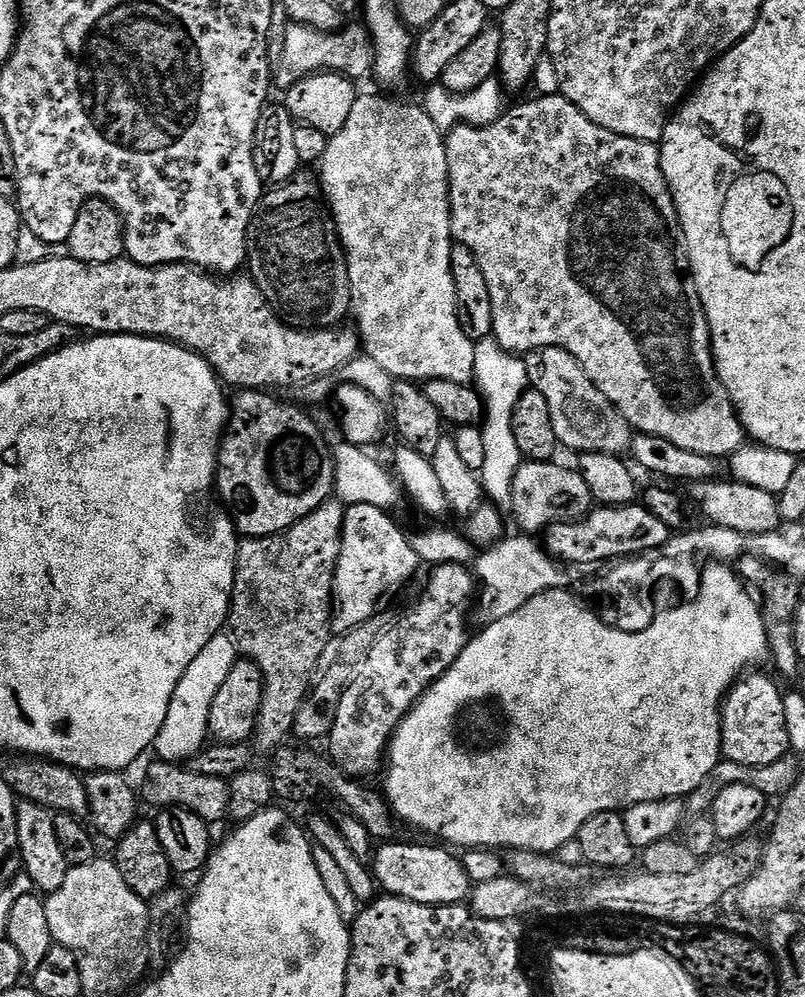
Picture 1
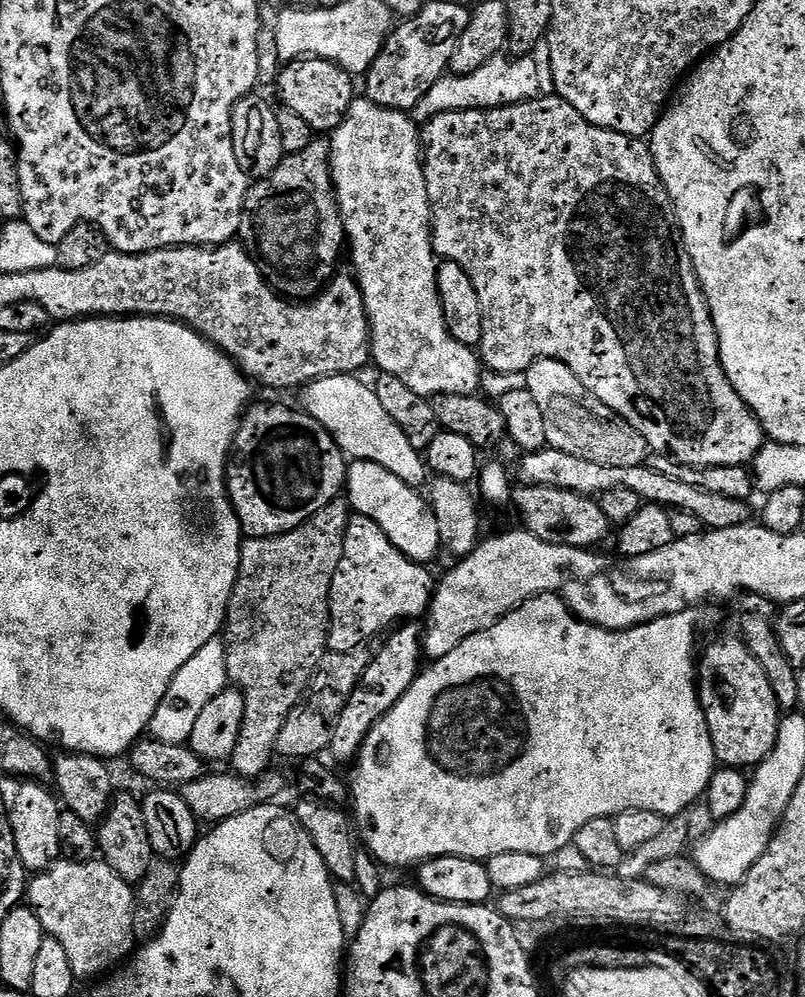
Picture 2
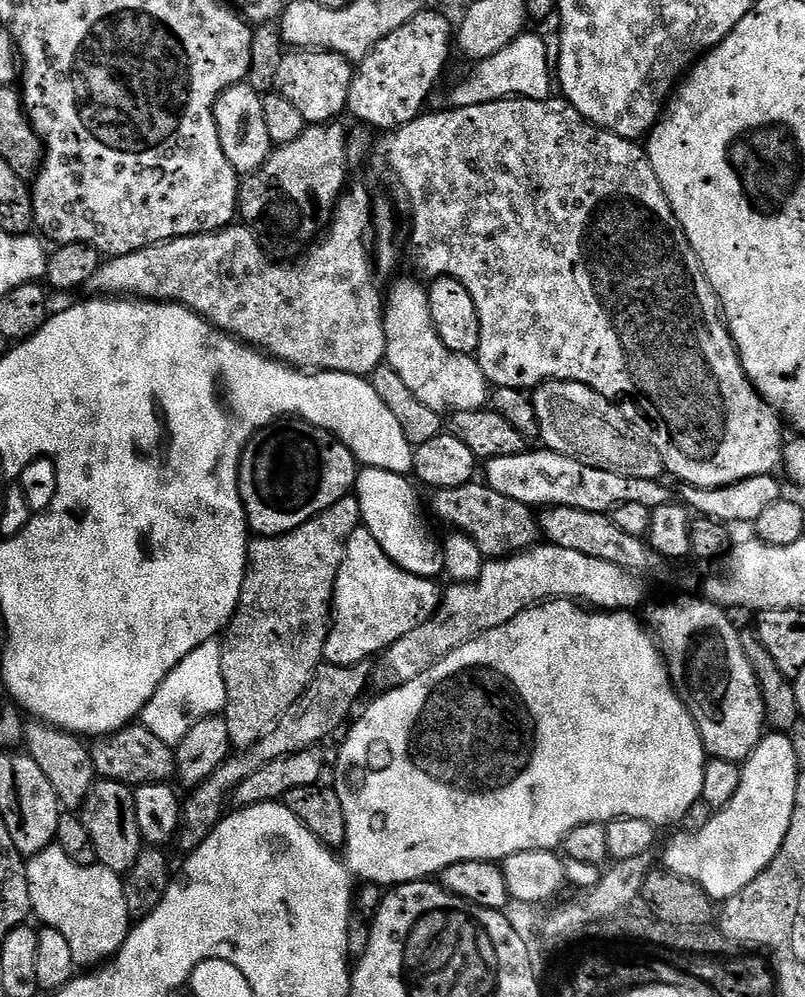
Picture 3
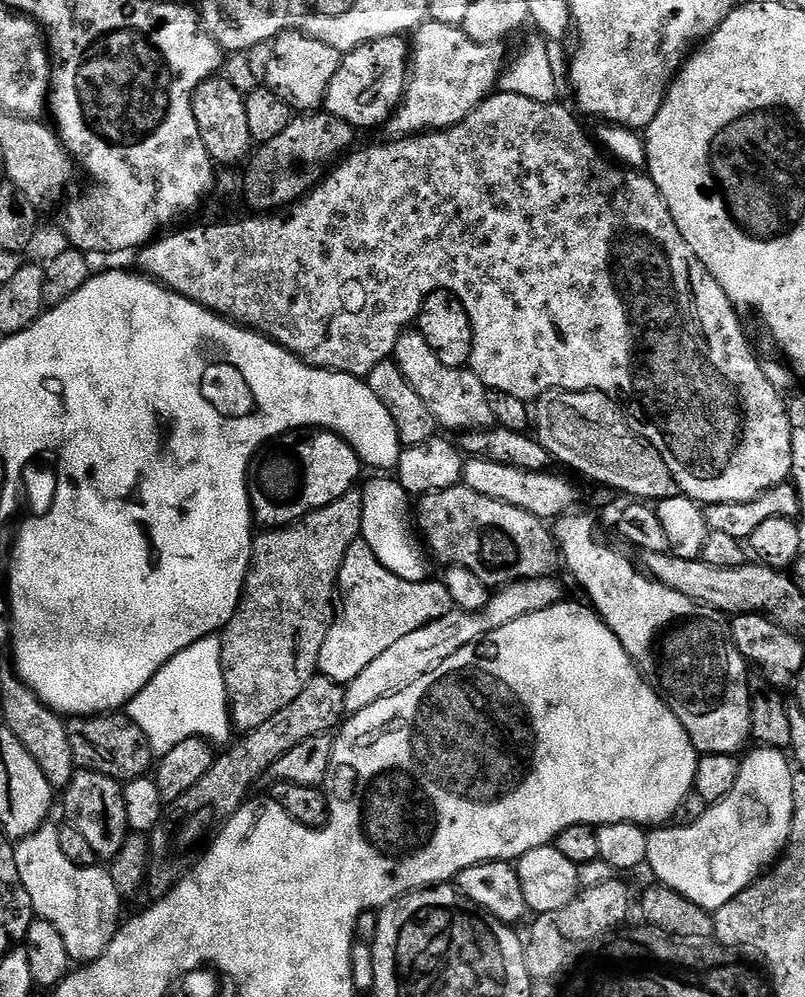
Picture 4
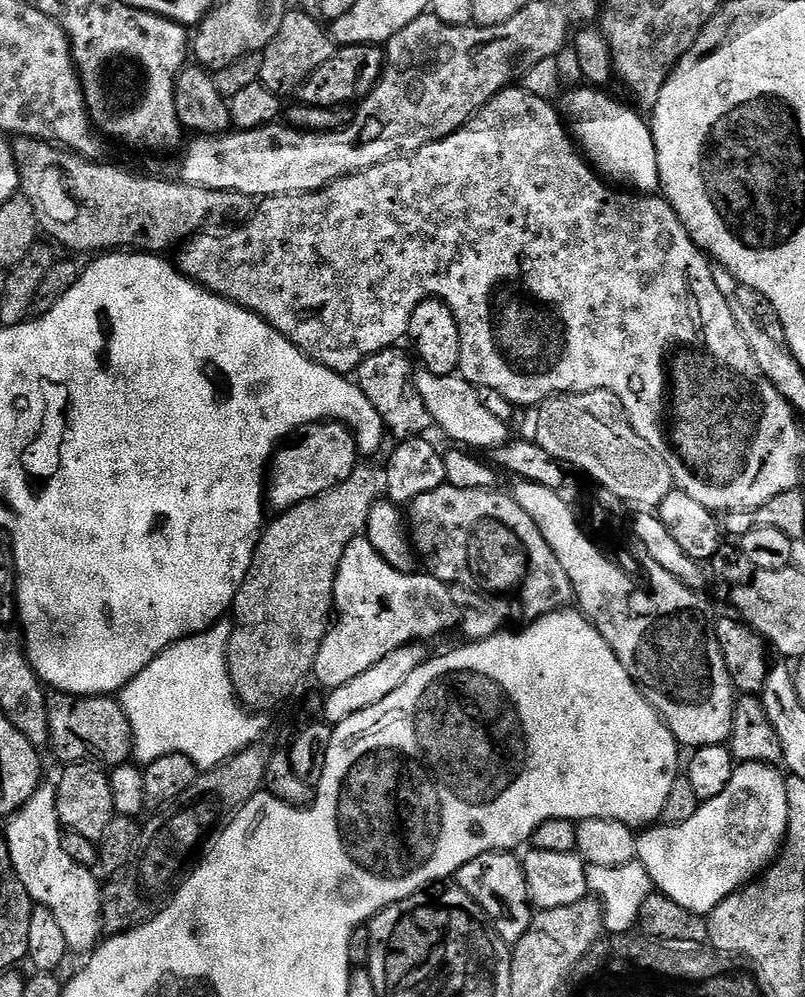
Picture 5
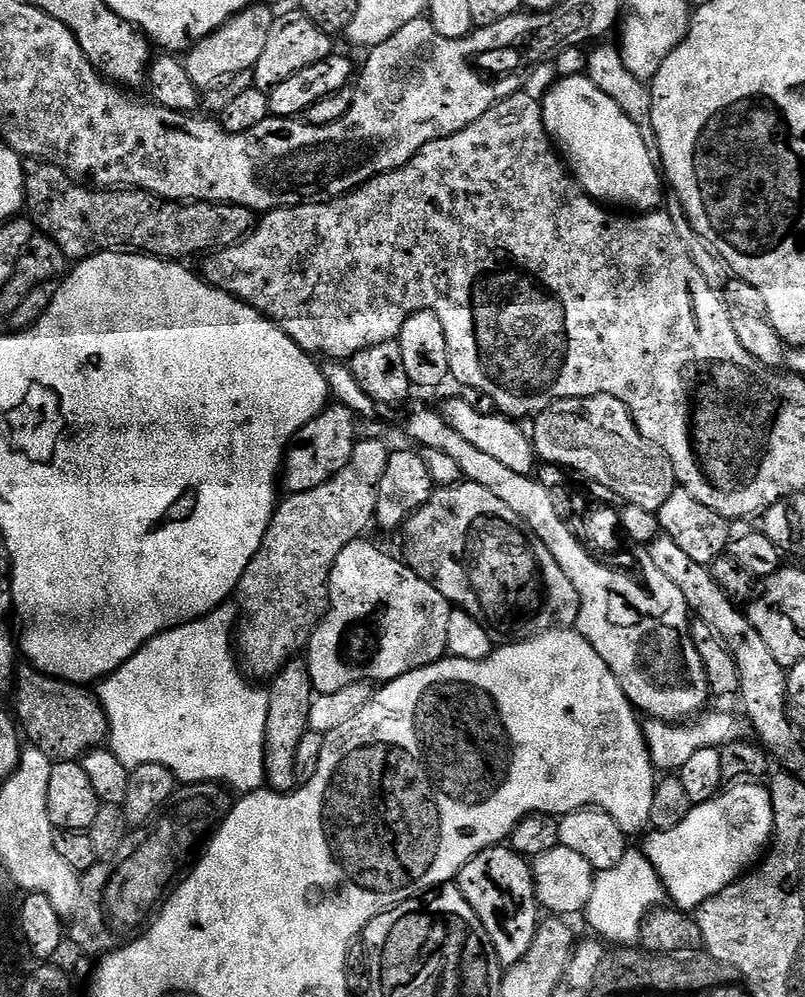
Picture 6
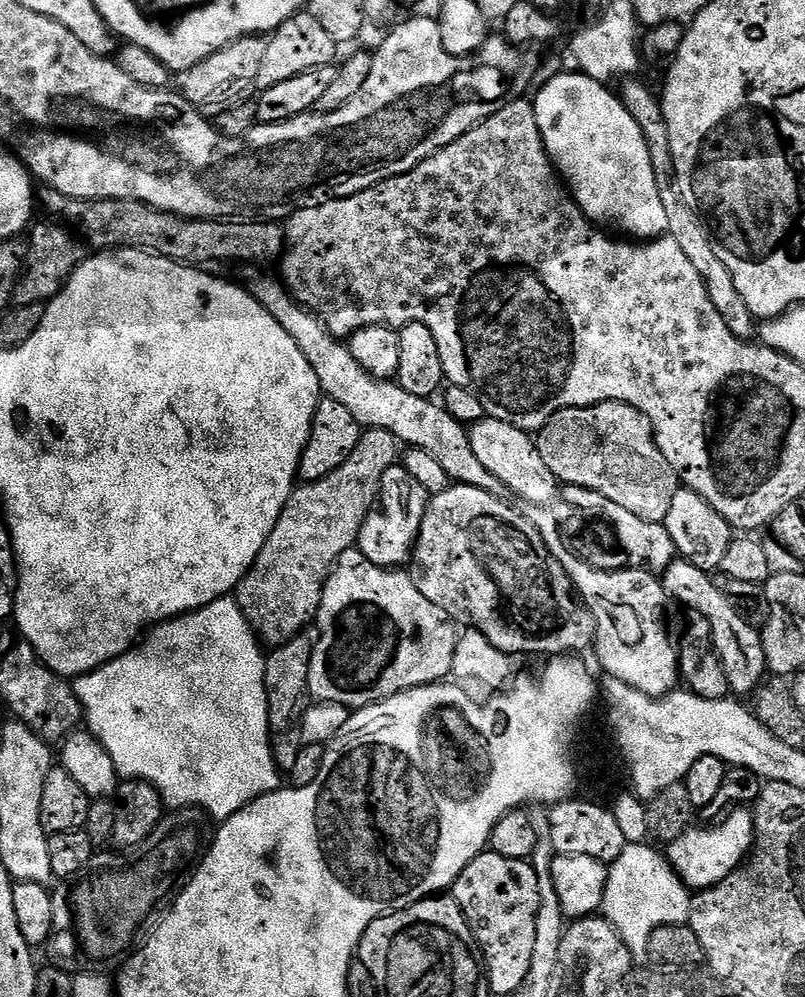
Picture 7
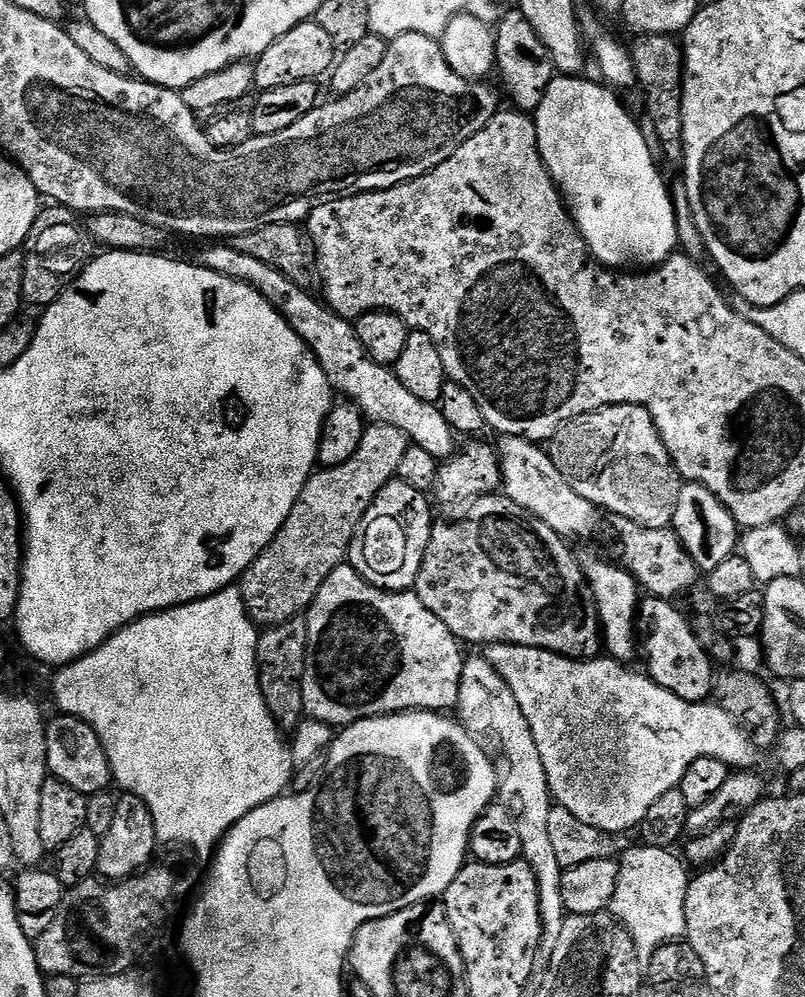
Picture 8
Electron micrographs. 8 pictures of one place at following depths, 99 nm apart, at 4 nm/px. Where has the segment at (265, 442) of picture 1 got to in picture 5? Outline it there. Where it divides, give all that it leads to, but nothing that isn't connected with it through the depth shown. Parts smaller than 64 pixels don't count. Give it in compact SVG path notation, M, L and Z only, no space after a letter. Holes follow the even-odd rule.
M321 422L296 429L273 452L266 469L266 504L283 514L310 498L318 498L336 484L346 482L358 466L356 438L347 424Z

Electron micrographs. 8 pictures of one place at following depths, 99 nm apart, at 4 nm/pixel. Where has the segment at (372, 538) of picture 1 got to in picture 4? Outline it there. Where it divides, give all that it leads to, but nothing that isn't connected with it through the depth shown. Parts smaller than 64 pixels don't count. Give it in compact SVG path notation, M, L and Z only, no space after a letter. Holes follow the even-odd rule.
M362 538L348 545L344 561L340 563L340 579L338 581L338 615L333 619L326 642L320 647L318 661L319 675L334 683L346 686L382 650L390 650L398 638L406 638L406 634L414 634L414 630L424 628L438 618L448 616L454 605L450 598L450 590L439 579L403 580L398 578L370 550L370 546Z

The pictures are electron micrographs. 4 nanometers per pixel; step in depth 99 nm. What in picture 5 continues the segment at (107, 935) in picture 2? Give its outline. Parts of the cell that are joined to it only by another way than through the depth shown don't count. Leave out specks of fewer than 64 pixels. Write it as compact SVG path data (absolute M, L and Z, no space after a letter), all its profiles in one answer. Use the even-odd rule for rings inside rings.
M41 783L36 793L11 816L7 824L8 849L15 879L20 880L22 886L26 886L26 890L37 905L48 908L50 914L54 914L58 927L62 929L62 934L66 937L66 946L73 953L91 953L102 940L102 917L100 914L102 884L101 881L96 881L97 873L93 869L78 866L78 862L72 861L62 850L62 825L56 809L55 783Z

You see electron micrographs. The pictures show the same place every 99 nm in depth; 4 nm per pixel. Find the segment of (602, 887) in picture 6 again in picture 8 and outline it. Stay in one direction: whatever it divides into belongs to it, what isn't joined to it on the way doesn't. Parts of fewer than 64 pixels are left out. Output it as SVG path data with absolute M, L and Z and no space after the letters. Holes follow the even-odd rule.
M639 847L628 848L624 857L619 857L618 886L614 890L610 912L630 934L641 965L647 966L659 947L679 941L688 935L686 890L690 872L685 861L677 853L677 857L675 856L675 851L667 848Z

